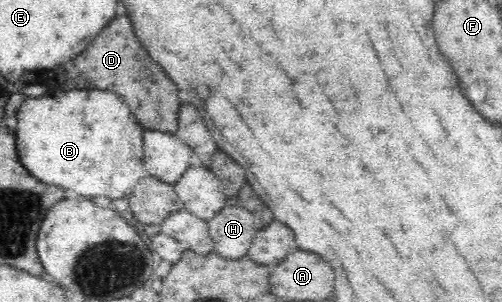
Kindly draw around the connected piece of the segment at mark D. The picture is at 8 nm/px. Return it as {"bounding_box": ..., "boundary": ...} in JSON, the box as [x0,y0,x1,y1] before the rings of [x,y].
{"bounding_box":[62,16,180,134],"boundary":[[[128,16],[114,18],[96,36],[94,44],[90,44],[76,60],[70,60],[70,64],[66,64],[66,74],[62,76],[62,80],[62,84],[68,86],[64,90],[100,88],[116,92],[128,104],[128,108],[134,112],[145,130],[173,134],[177,131],[180,112],[178,88],[142,48],[142,44],[134,36],[134,28]]]}

